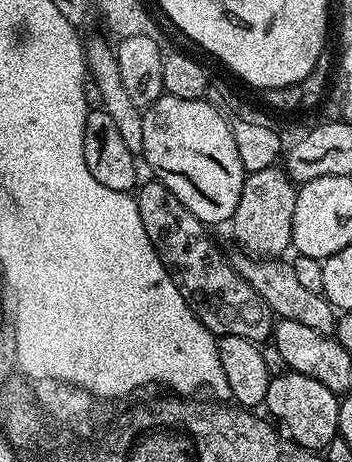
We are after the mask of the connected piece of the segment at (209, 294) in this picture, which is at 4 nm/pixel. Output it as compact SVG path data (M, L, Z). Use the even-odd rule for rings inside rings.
M149 180L143 186L135 194L143 228L147 228L147 236L159 260L167 268L171 280L175 280L183 300L187 300L195 316L214 336L243 336L243 340L268 343L275 325L273 309L255 288L251 288L251 284L247 284L247 280L243 280L243 276L239 276L239 272L235 272L235 268L231 268L228 257L223 250L221 254L212 236L205 231L208 230L206 223L187 212L175 192L163 183Z

